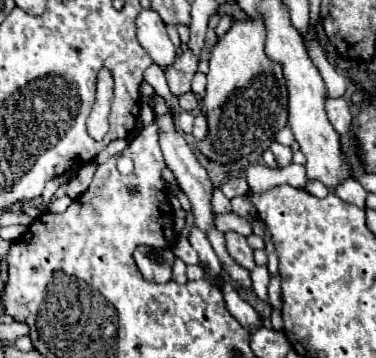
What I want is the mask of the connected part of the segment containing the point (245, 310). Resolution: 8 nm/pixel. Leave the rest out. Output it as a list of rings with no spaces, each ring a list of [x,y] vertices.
[[[224,282],[224,284],[222,284],[222,294],[224,294],[226,308],[230,310],[230,314],[232,314],[246,330],[250,330],[250,328],[262,328],[262,318],[260,318],[260,314],[258,314],[248,302],[244,302],[244,300],[238,296],[238,292],[234,290],[232,284]]]

